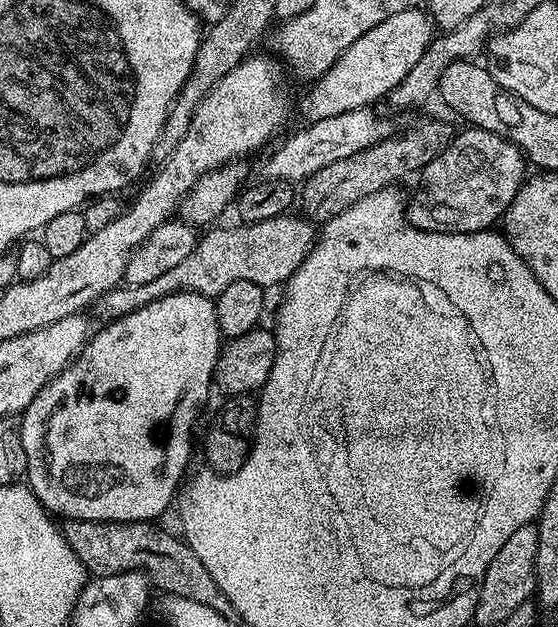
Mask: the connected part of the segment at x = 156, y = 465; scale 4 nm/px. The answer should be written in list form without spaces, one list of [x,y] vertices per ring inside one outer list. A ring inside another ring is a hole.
[[[175,292],[166,298],[158,298],[142,310],[134,310],[122,318],[105,323],[100,333],[93,335],[77,354],[71,364],[64,369],[30,402],[30,406],[19,417],[22,450],[26,450],[27,487],[39,498],[49,513],[69,520],[112,520],[116,524],[129,524],[146,520],[155,521],[168,507],[173,507],[181,487],[180,479],[188,468],[188,459],[192,456],[192,431],[196,428],[196,419],[200,416],[200,407],[208,400],[208,391],[213,391],[216,363],[220,357],[222,337],[216,305],[213,297],[193,292]]]

